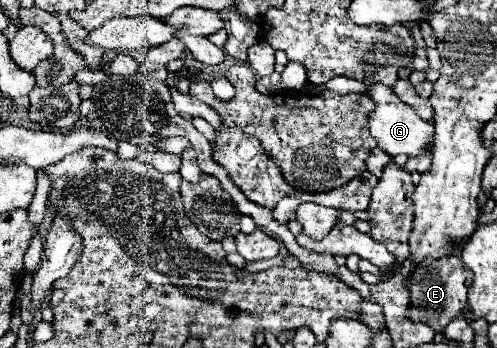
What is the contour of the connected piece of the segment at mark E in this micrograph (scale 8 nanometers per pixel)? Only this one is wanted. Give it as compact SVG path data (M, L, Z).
M447 256L441 260L423 262L411 280L411 306L409 318L423 322L435 332L443 332L445 326L463 314L467 304L467 292L471 288L471 272L465 270L459 256Z

